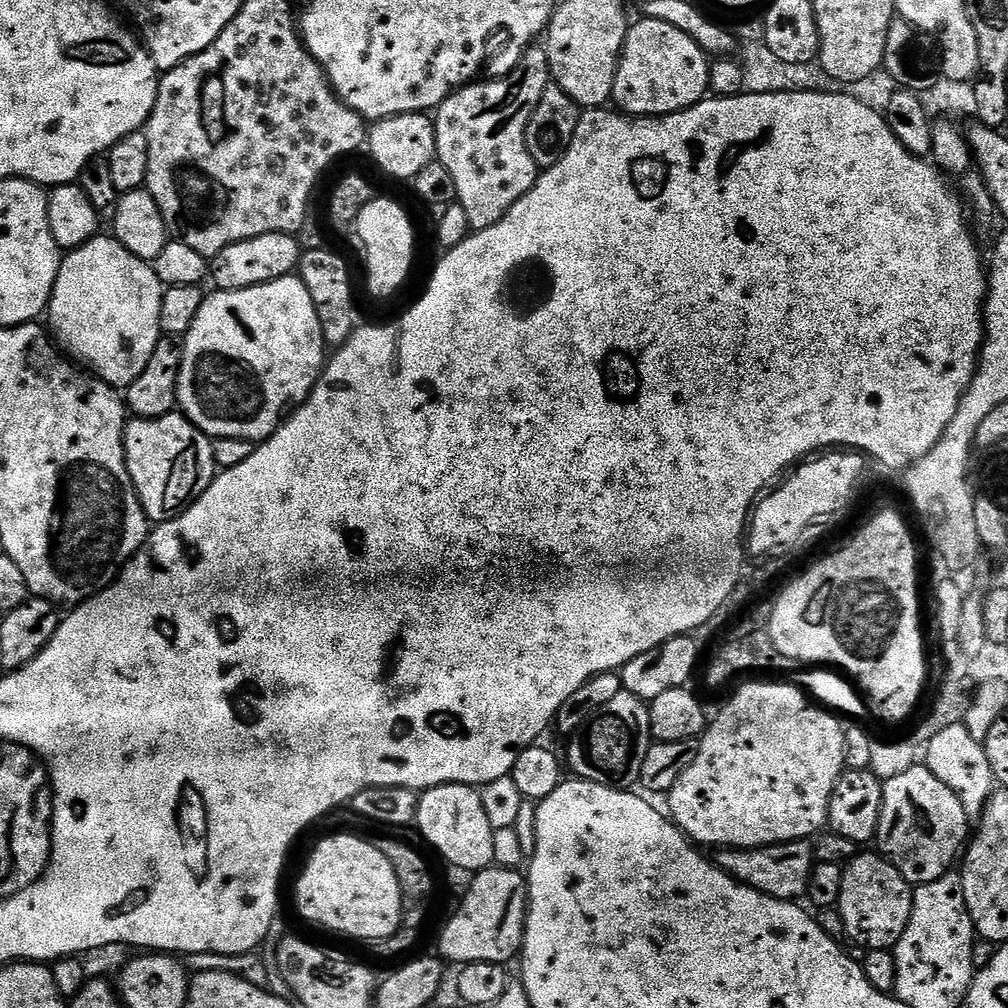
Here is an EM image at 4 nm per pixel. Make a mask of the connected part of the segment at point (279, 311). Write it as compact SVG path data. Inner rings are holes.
M296 274L242 290L213 293L205 295L190 330L182 337L176 403L187 420L209 438L266 441L307 400L324 370L326 345L314 298Z

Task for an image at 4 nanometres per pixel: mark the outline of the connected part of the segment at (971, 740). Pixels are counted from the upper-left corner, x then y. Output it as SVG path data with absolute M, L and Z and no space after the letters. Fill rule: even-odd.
M965 724L946 726L942 734L934 734L934 738L928 743L926 749L926 766L939 780L946 782L954 794L958 794L958 802L966 810L970 818L980 818L984 814L984 808L988 805L988 799L992 797L997 787L994 774L990 770L990 758L986 758L986 750L983 743L970 734Z

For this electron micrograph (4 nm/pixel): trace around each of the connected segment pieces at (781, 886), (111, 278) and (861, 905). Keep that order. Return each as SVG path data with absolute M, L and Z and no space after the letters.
M808 840L769 844L767 848L726 848L715 855L714 863L727 876L733 876L739 884L750 886L770 898L796 902L807 893L814 863L814 848Z
M77 183L55 185L49 191L47 217L50 220L51 234L62 250L76 248L85 243L81 248L74 249L69 256L67 253L60 261L58 278L54 282L46 313L46 320L52 323L51 331L54 333L55 343L69 357L77 356L72 358L79 361L89 373L99 376L117 390L126 390L134 382L134 378L138 378L138 374L146 370L146 362L150 362L150 354L154 354L162 338L160 311L166 290L155 267L130 254L115 237L89 240L98 228L100 214Z
M864 850L843 865L844 877L842 878L842 894L838 911L842 922L848 931L849 941L868 952L886 952L895 949L900 936L906 930L912 913L913 885L902 878L902 874L891 862L872 850Z

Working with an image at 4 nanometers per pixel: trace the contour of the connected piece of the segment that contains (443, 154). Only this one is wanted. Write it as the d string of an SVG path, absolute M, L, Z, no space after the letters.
M533 46L520 57L519 64L511 69L501 80L477 79L451 94L435 109L436 121L436 160L454 178L456 200L466 210L469 229L481 232L494 222L498 222L536 184L538 169L534 158L526 150L526 126L542 90L552 80L552 71L548 65L548 54L543 47Z

